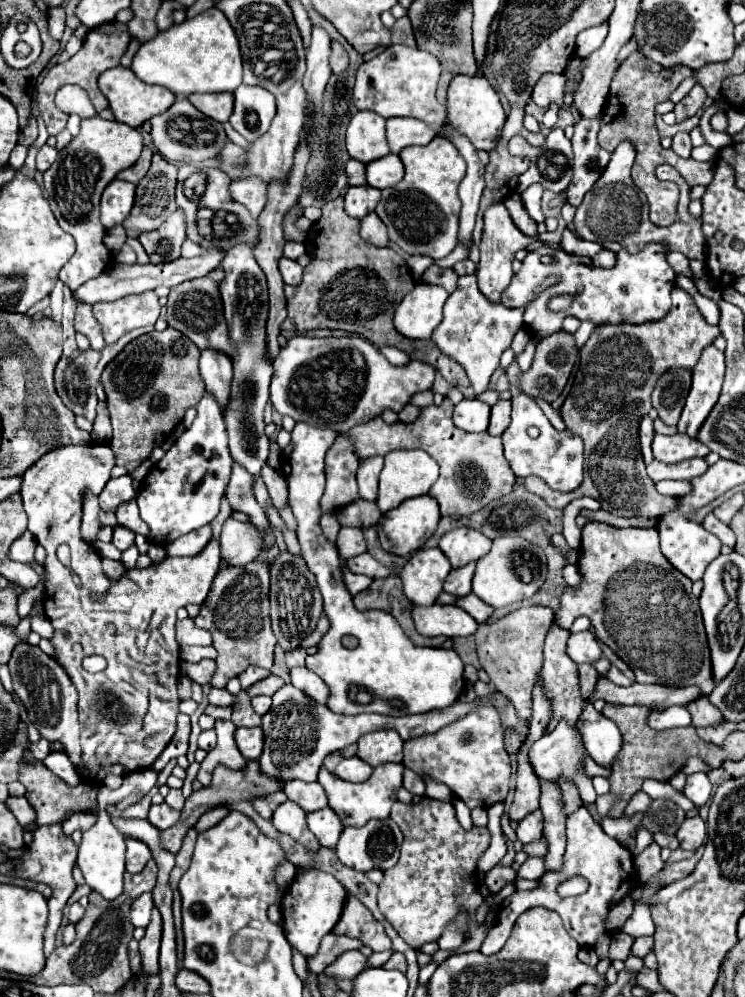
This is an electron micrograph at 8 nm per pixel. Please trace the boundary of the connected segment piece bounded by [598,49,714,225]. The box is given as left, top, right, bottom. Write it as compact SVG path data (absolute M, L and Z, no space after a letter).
M636 49L630 53L630 57L620 65L610 93L608 93L608 103L604 105L602 117L600 117L600 133L598 133L598 141L606 151L614 151L618 143L622 141L630 141L636 147L636 157L634 161L634 169L632 169L632 177L634 177L634 185L648 197L650 203L650 221L656 225L670 225L676 221L676 203L679 199L679 187L675 183L663 182L656 179L654 171L658 165L672 165L682 179L688 181L690 187L694 185L708 185L714 177L714 165L712 163L700 163L694 161L692 157L684 159L678 157L672 149L664 149L660 145L660 137L654 125L654 115L656 115L656 105L670 99L672 91L680 85L680 81L688 75L692 75L692 69L686 69L684 65L678 69L668 69L670 77L662 77L654 71L646 69L646 55L642 53L642 49Z

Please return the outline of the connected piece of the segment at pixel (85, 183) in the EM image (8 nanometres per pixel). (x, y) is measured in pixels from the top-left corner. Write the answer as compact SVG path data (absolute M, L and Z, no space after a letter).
M96 115L82 121L80 133L66 149L58 151L58 159L44 173L44 189L48 193L52 213L56 215L60 227L76 241L76 253L60 271L60 281L72 291L78 289L84 281L98 277L110 263L110 251L102 243L106 229L100 223L100 193L118 171L130 167L140 157L142 149L144 139L138 129L120 121L106 121Z

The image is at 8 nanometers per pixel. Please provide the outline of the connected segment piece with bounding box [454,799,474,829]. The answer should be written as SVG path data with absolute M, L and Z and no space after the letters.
M454 799L454 809L456 809L456 817L458 817L460 825L462 825L464 829L472 829L474 823L472 823L472 819L470 819L470 809L468 809L460 799Z

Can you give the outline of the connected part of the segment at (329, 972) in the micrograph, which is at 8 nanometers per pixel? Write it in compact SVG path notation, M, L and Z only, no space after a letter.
M346 951L336 957L334 963L330 963L324 969L324 975L330 979L354 979L366 965L366 957L360 951Z

